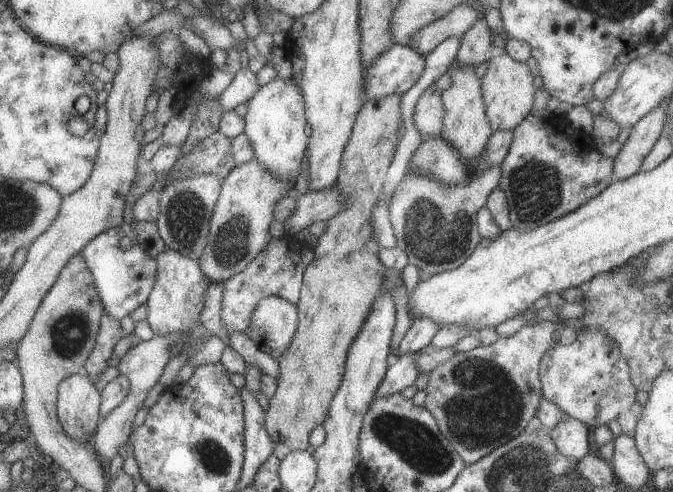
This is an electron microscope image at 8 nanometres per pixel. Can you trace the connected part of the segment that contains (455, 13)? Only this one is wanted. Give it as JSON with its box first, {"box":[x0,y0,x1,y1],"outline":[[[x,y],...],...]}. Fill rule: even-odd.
{"box":[410,4,482,56],"outline":[[[457,4],[448,14],[431,22],[428,26],[417,30],[410,39],[411,48],[426,56],[439,43],[451,37],[461,39],[463,34],[475,23],[482,19],[482,15],[473,10],[469,4]]]}

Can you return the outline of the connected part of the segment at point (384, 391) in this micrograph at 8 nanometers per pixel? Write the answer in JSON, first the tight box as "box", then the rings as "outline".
{"box":[375,354,418,397],"outline":[[[403,354],[390,360],[385,375],[375,390],[375,397],[387,397],[392,393],[399,393],[401,390],[414,384],[418,376],[411,354]]]}

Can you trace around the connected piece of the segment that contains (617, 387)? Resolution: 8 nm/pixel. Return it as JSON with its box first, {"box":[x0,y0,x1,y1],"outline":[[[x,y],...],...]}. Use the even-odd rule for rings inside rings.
{"box":[539,329,636,428],"outline":[[[581,329],[577,338],[568,346],[556,344],[548,349],[541,358],[539,368],[542,397],[554,403],[569,418],[581,422],[587,428],[607,425],[620,415],[627,413],[636,402],[636,389],[630,380],[626,361],[622,358],[618,345],[605,333],[596,329]]]}

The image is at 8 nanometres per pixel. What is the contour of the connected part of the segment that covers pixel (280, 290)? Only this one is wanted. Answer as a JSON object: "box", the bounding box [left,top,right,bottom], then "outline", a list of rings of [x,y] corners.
{"box":[221,238,314,333],"outline":[[[296,238],[271,239],[253,261],[238,274],[224,282],[221,302],[221,324],[227,331],[243,333],[250,322],[252,309],[262,297],[275,296],[296,304],[302,286],[304,269],[314,258],[313,248]]]}

